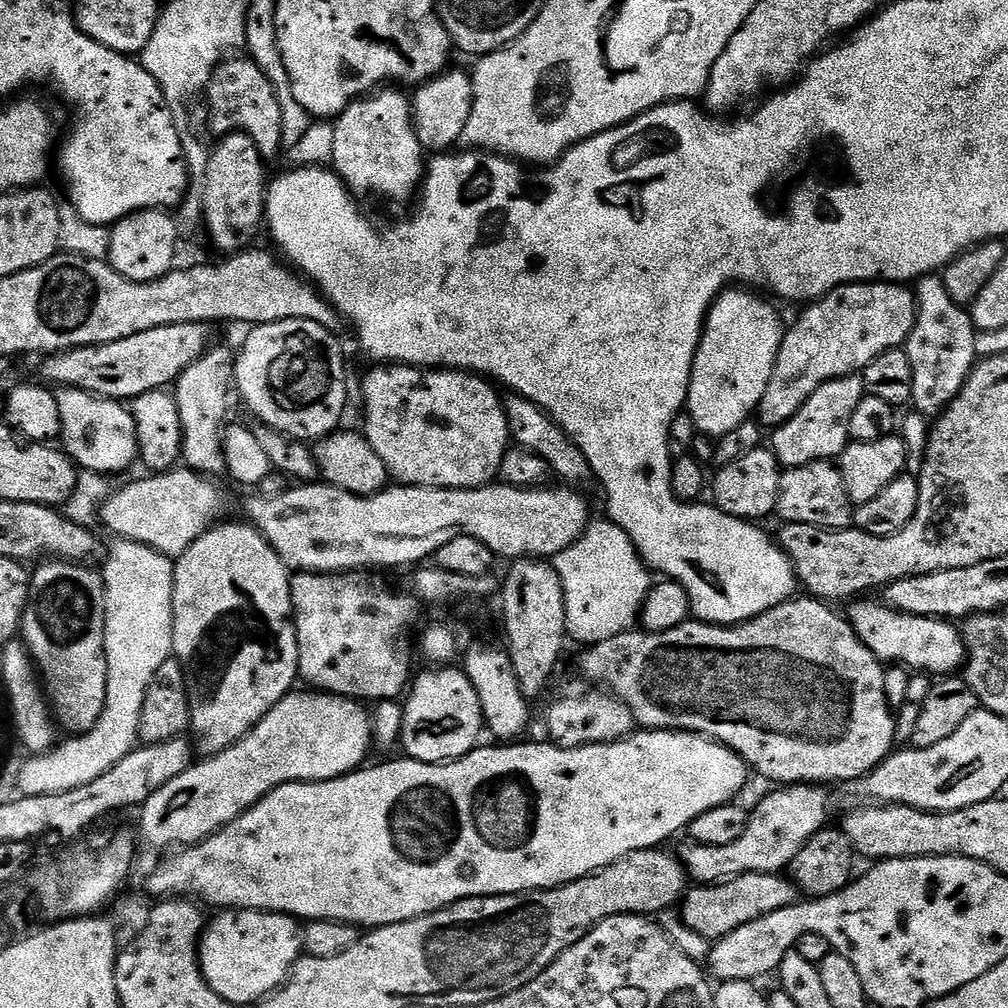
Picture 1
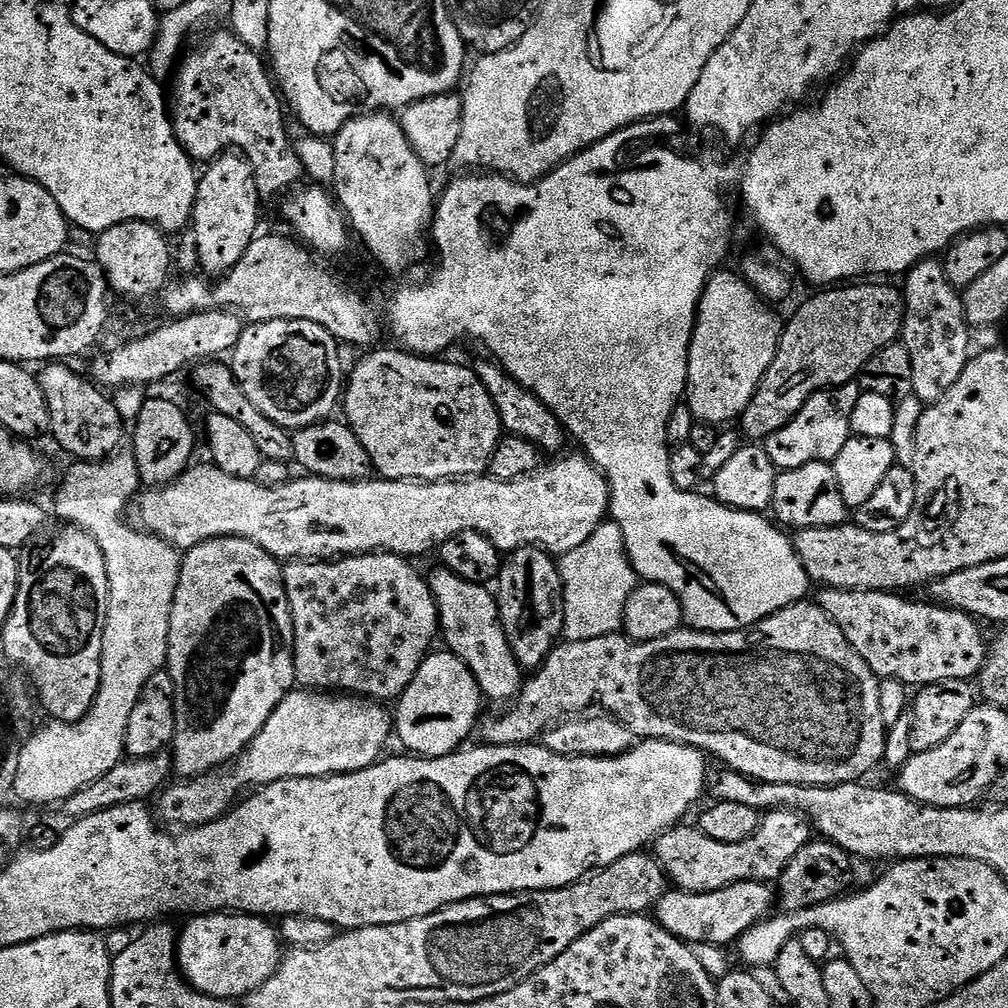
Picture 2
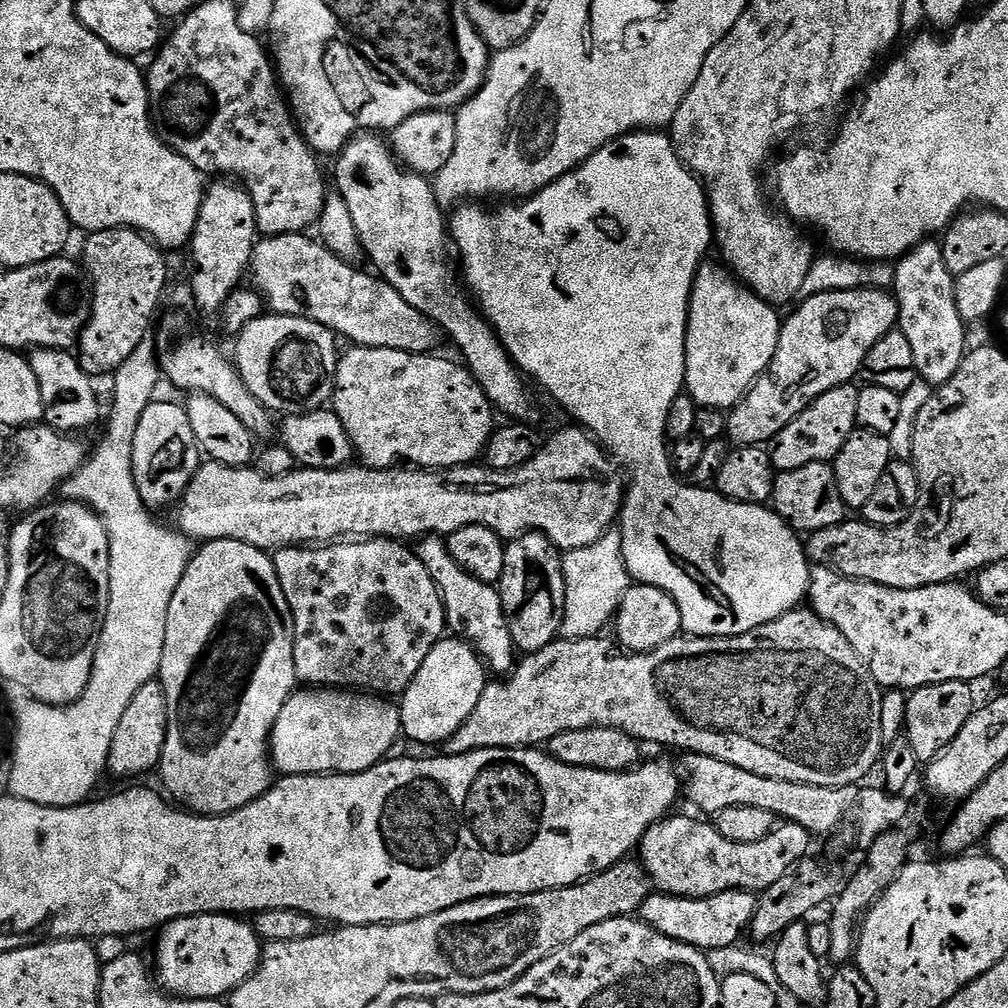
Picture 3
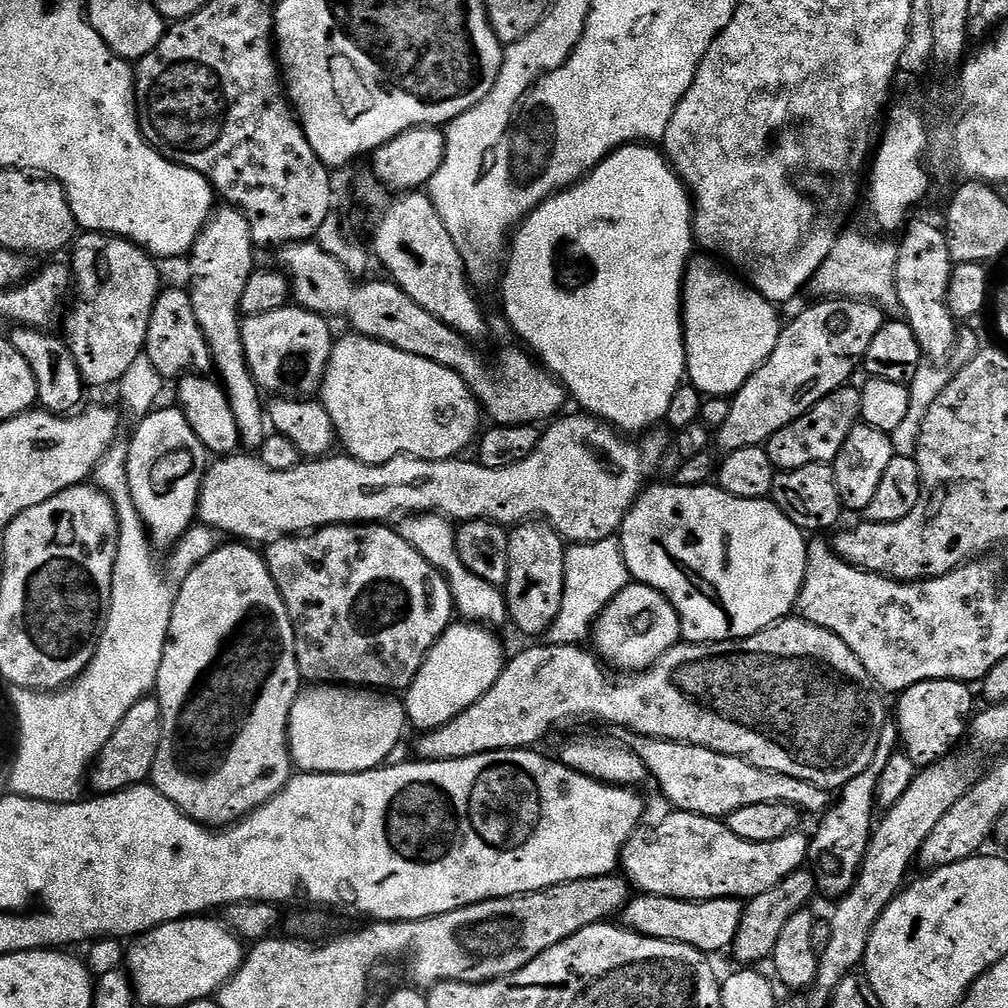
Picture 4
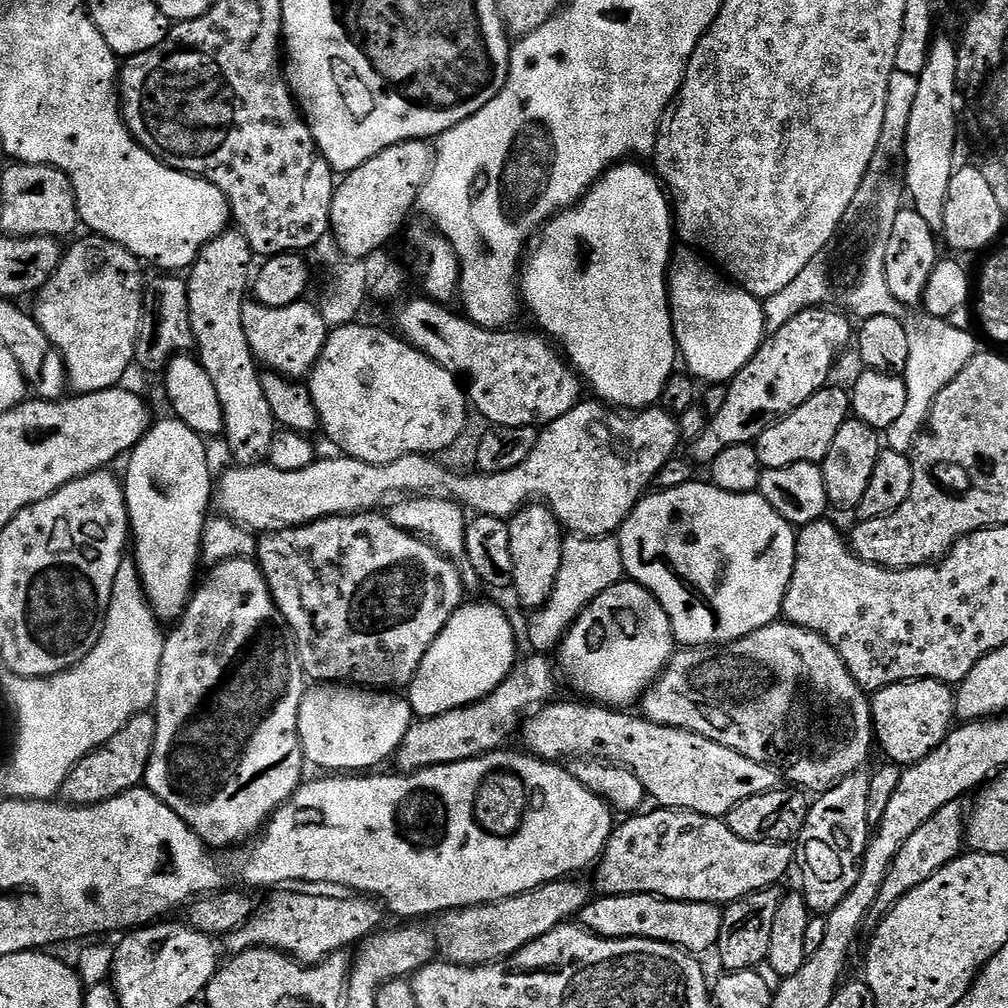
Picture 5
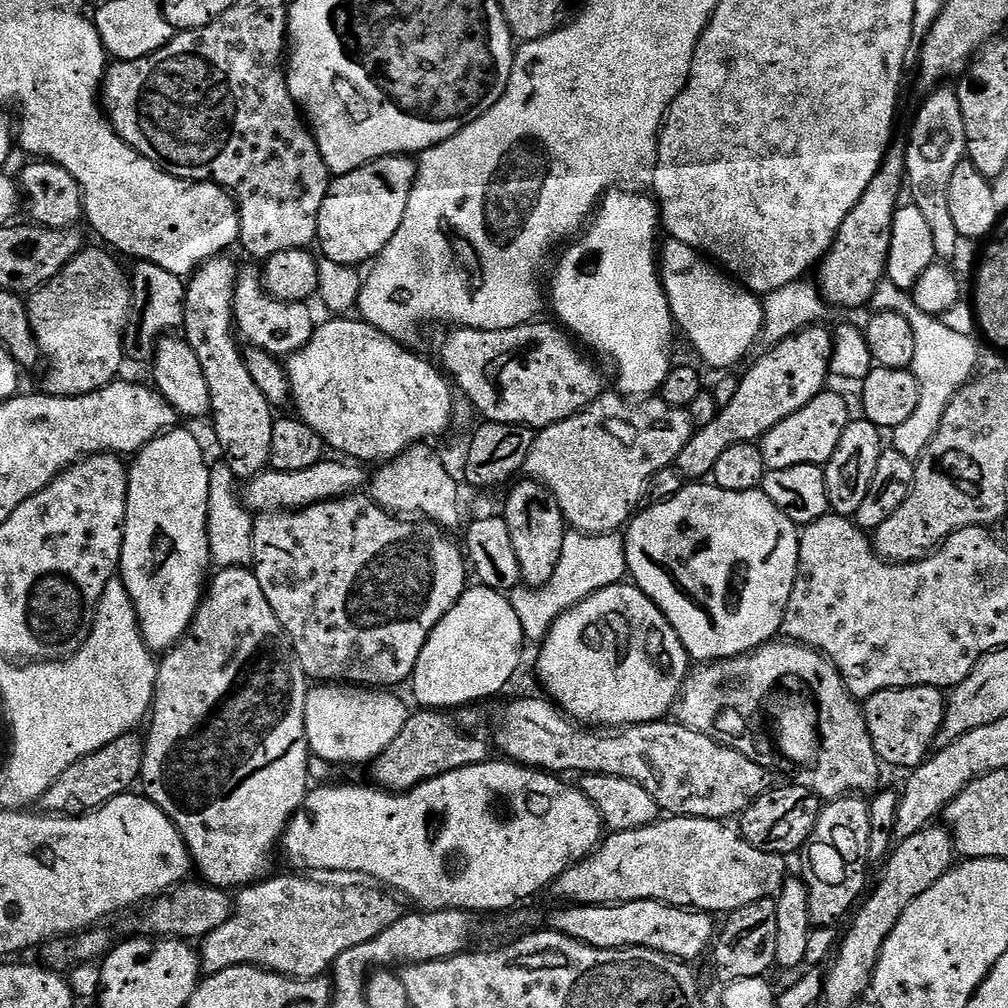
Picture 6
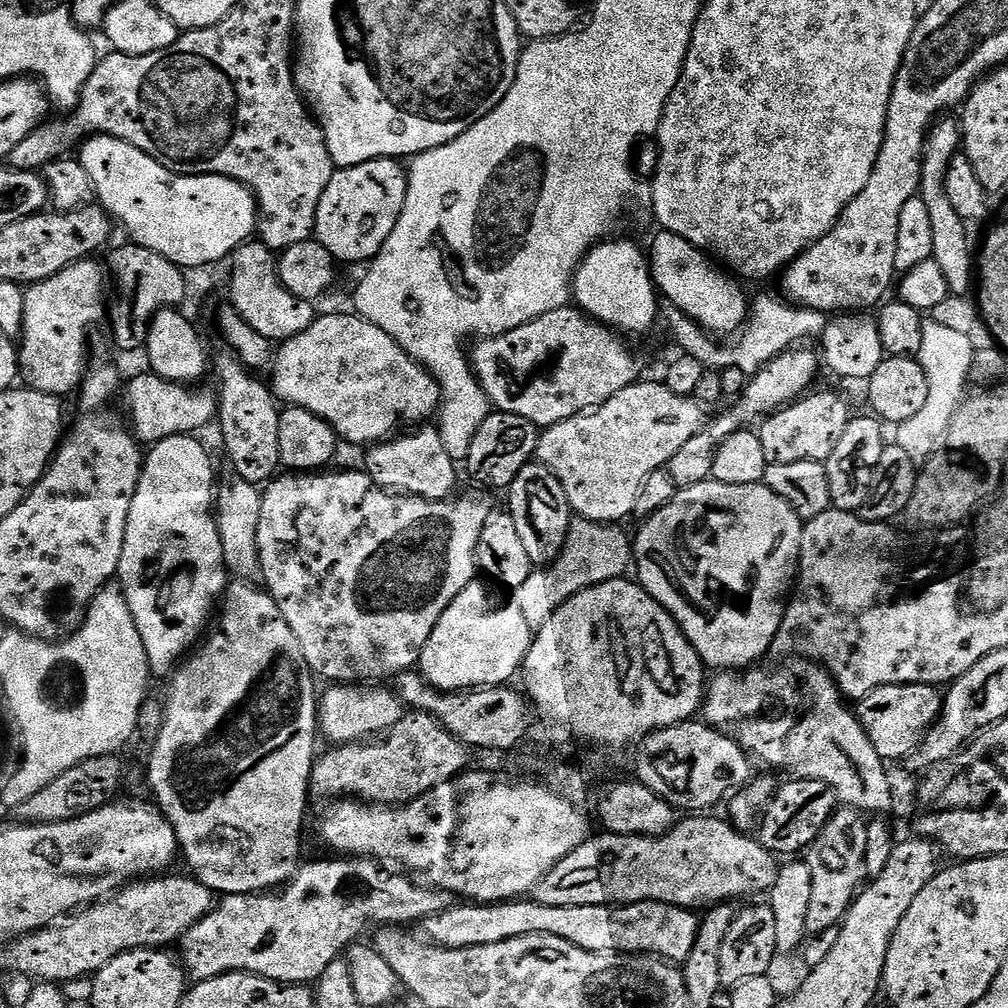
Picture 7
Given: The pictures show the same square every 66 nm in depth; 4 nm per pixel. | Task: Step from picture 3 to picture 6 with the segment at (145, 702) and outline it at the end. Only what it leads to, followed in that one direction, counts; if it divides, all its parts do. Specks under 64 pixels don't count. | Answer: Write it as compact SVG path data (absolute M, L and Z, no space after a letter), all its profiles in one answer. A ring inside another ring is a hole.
M130 731L125 736L114 738L114 742L102 746L102 750L94 750L78 758L74 766L66 766L66 770L58 774L54 786L50 786L48 793L40 797L39 807L45 813L57 816L82 816L93 808L101 808L106 802L125 795L131 789L128 787L141 779L145 741L141 737L139 740L136 735L135 731Z

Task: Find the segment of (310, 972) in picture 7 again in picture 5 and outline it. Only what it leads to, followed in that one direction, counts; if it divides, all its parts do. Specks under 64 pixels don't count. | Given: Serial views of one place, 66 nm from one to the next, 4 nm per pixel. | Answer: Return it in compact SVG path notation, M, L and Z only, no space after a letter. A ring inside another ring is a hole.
M292 890L273 891L268 905L261 912L255 911L246 927L223 937L222 948L224 944L228 954L251 948L273 948L305 966L315 966L335 952L348 950L351 944L359 945L381 927L382 908L375 899L352 894L347 900L344 896L311 896L308 892L288 891Z

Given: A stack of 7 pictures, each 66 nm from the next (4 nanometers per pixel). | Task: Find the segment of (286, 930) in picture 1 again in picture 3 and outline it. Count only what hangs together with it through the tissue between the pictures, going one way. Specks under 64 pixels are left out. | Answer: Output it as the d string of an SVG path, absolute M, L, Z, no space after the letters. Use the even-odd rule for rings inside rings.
M202 914L201 916L187 916L172 920L159 929L160 945L156 948L156 966L154 962L154 976L159 987L165 993L182 1000L218 1000L227 997L246 978L256 973L262 955L262 941L256 935L255 927L248 924L247 919L236 914Z

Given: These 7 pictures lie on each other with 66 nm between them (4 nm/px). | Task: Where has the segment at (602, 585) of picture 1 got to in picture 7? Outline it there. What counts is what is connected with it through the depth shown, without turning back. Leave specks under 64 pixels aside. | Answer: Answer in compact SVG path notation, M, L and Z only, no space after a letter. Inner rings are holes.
M581 519L568 525L568 537L556 561L539 570L533 570L530 578L526 578L522 586L514 589L518 610L522 610L532 629L541 628L567 600L574 598L574 594L602 582L619 580L627 573L624 572L627 568L629 571L634 560L634 544L630 536L620 528L623 527Z

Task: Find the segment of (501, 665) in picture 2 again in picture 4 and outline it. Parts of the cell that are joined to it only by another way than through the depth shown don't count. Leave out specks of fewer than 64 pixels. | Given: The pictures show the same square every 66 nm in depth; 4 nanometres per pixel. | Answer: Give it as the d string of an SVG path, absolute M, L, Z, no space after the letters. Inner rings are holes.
M409 514L399 523L395 525L398 535L406 542L410 542L410 546L414 546L414 550L418 550L418 554L422 554L422 558L426 558L426 562L430 562L430 566L437 568L446 578L452 595L452 607L461 621L491 626L496 630L500 630L503 624L509 623L508 607L504 601L503 591L495 588L490 582L482 582L478 574L470 574L470 570L466 570L466 565L462 563L462 558L458 558L456 528L453 521L447 516L435 514Z

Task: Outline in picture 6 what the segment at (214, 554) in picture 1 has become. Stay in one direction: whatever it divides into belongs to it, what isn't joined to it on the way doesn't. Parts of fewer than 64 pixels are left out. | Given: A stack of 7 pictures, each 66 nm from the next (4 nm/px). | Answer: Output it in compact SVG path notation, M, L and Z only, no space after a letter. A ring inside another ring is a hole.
M247 567L226 568L217 571L207 585L204 599L192 619L188 632L180 639L179 644L163 653L156 673L156 694L152 701L150 724L152 729L146 735L144 745L144 761L142 762L143 791L176 824L176 829L182 834L192 856L192 863L198 869L205 881L215 888L239 890L251 886L267 877L273 871L272 855L278 852L278 845L284 839L288 823L302 805L310 791L308 784L308 758L310 749L306 728L306 702L310 689L310 677L304 672L304 667L296 657L296 650L284 631L282 622L274 614L270 602L266 602L266 594L262 594L262 586L258 582L255 571Z

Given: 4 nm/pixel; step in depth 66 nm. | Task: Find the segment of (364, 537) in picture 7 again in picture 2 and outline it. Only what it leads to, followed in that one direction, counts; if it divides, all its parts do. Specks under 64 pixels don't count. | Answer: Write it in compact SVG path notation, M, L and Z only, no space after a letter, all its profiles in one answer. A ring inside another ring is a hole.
M366 552L359 556L342 556L334 560L293 560L283 565L284 589L290 602L294 634L294 666L296 684L304 690L335 690L340 694L355 694L358 697L371 698L377 702L395 701L404 693L406 686L418 674L422 662L433 651L432 639L437 639L440 631L440 615L436 609L436 599L430 590L427 579L415 568L411 559L395 556L393 552Z

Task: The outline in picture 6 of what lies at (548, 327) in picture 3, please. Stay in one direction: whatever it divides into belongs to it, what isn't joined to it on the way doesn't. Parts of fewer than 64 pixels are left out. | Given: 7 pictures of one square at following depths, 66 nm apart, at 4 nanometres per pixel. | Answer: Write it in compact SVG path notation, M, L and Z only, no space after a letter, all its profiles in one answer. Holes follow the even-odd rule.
M609 190L604 193L590 223L583 229L579 239L572 242L577 244L569 243L569 248L561 254L560 261L556 264L556 273L552 276L550 308L556 311L555 319L573 337L579 338L585 349L591 350L597 357L605 356L612 363L612 368L616 371L616 384L620 387L617 389L623 395L629 398L648 398L659 393L662 382L666 382L666 374L674 367L674 321L658 267L656 231L661 231L662 221L659 207L651 195L620 191L624 190ZM692 482L668 500L652 502L647 506L648 509L645 507L643 510L637 511L623 533L628 576L634 581L636 587L641 588L662 610L662 614L668 619L670 626L674 626L682 646L693 661L707 662L741 656L762 647L781 635L786 606L790 602L790 594L794 590L796 571L800 561L800 532L798 525L790 518L786 518L786 514L782 514L782 510L778 510L778 506L774 506L774 502L770 502L770 498L766 498L763 490L735 492L717 488L711 482Z

